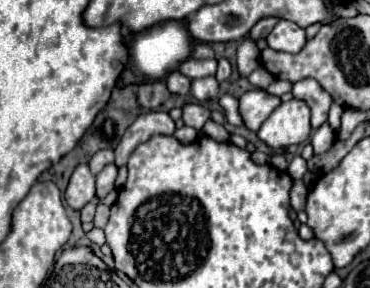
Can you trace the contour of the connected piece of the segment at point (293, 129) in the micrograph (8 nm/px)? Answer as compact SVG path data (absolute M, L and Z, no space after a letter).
M299 99L281 103L257 131L257 137L271 149L285 149L293 143L303 143L309 135L309 107Z

